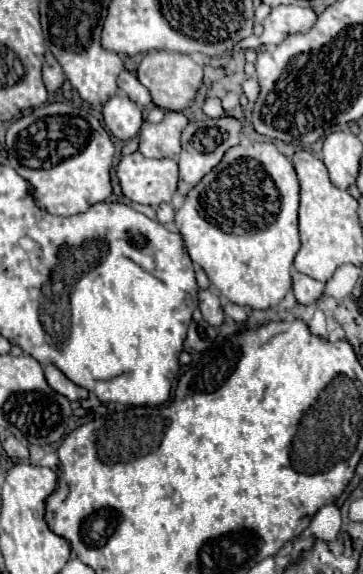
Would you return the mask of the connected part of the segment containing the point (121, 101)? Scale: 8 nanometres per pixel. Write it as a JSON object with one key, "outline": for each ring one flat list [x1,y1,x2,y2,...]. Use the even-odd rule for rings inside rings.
{"outline":[[118,93,116,97,108,99,104,103,104,123,108,127,108,131,120,139,120,141,128,141,132,137,136,137,142,129,142,107,138,107,134,101,128,99,128,95]]}

